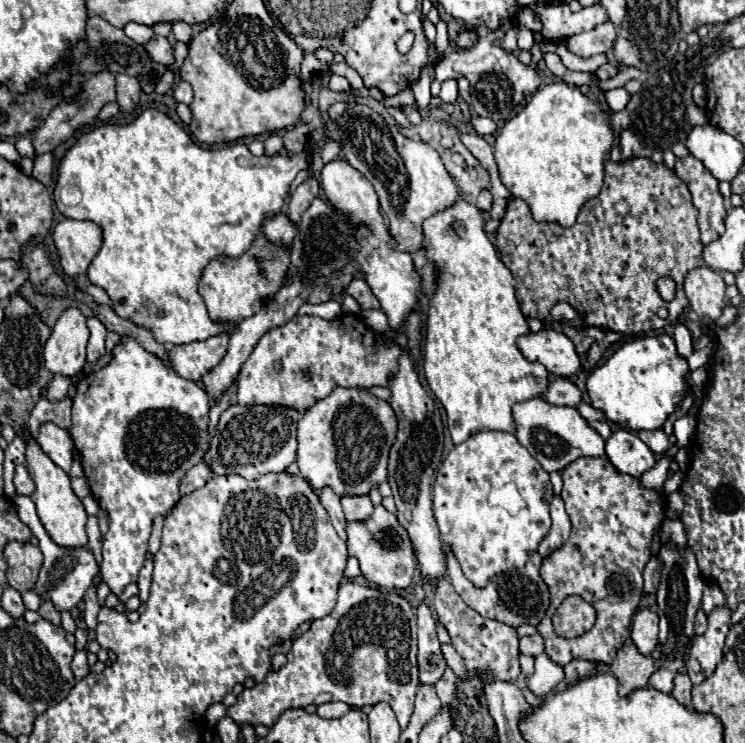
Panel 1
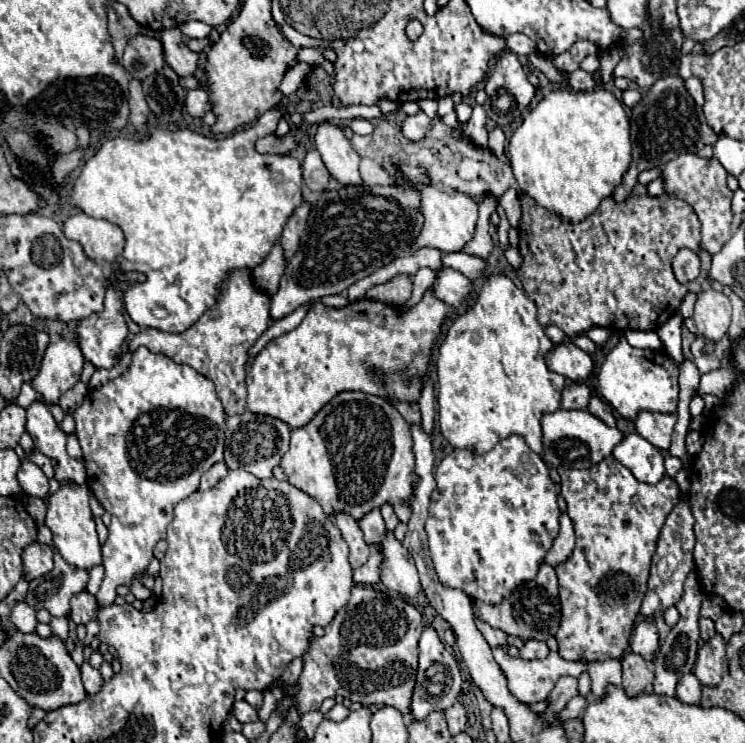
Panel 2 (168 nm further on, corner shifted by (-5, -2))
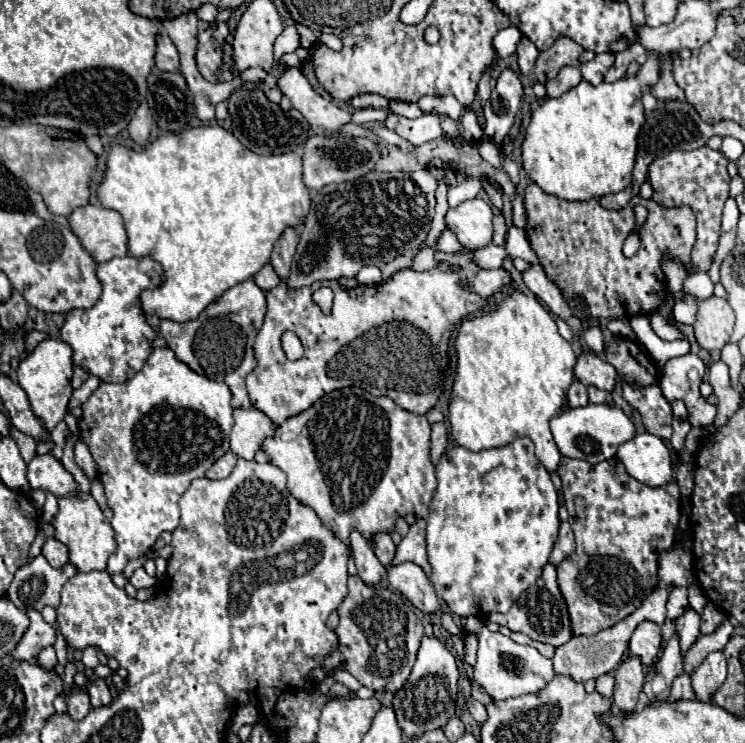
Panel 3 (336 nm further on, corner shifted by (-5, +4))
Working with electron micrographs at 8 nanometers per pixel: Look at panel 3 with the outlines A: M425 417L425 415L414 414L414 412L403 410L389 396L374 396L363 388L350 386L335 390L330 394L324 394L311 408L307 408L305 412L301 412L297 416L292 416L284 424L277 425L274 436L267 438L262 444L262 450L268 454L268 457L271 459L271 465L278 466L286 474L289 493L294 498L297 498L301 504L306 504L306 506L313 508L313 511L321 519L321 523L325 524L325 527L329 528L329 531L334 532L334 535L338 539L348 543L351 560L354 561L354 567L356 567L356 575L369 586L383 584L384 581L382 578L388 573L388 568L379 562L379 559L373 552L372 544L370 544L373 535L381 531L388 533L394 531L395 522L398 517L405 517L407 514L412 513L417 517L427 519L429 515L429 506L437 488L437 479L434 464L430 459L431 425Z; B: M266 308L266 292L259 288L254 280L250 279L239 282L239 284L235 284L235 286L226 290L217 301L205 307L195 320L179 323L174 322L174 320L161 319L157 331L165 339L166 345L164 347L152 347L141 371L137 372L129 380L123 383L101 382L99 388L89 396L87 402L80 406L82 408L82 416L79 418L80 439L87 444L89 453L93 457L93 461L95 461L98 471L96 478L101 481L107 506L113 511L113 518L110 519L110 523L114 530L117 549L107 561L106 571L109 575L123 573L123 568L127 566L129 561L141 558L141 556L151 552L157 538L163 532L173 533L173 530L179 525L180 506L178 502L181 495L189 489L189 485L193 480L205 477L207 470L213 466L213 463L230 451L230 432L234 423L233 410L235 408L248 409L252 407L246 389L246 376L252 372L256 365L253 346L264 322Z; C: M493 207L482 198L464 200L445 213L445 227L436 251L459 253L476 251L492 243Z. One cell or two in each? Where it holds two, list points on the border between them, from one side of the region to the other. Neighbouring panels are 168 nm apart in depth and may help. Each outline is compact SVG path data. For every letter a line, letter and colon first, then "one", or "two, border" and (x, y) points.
A: two, border (369, 541), (359, 531), (354, 529), (348, 535), (348, 542)
B: two, border (166, 344), (194, 371), (221, 381), (230, 391), (229, 402), (234, 408)
C: two, border (446, 229), (458, 239), (458, 242), (465, 250)

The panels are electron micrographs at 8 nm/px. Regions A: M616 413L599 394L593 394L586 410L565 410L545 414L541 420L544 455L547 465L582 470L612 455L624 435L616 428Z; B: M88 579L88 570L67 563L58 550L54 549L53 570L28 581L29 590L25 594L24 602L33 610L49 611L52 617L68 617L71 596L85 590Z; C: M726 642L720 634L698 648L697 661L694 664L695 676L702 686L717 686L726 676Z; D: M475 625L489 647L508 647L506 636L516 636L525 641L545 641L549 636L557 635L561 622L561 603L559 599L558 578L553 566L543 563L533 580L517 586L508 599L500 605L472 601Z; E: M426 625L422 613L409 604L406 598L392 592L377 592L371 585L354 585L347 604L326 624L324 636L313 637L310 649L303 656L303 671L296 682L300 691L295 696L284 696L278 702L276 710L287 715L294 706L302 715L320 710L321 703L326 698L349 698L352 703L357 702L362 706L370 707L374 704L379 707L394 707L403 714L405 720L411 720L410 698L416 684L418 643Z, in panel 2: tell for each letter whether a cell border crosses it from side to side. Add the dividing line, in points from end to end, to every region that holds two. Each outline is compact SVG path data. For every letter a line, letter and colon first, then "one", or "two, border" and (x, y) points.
A: two, border (587, 409), (609, 426), (615, 427)
B: one
C: one
D: two, border (475, 619), (478, 618), (485, 621), (500, 629), (506, 635)
E: one

